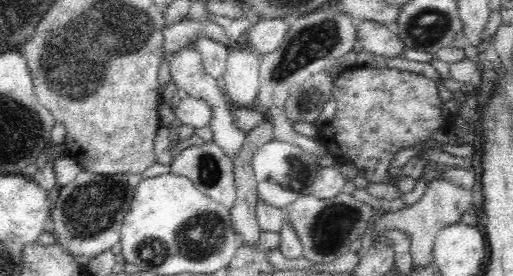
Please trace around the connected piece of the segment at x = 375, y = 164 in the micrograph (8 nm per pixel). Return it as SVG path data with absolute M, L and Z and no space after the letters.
M365 66L354 68L345 67L340 73L339 77L333 80L333 87L331 91L333 94L333 98L335 98L336 100L336 116L334 116L334 119L331 121L332 129L334 130L334 138L328 140L328 143L326 144L326 150L328 151L329 156L331 156L332 158L340 157L346 158L346 160L350 160L352 164L355 164L357 172L359 172L360 175L364 175L364 178L366 178L366 181L368 181L369 184L385 183L386 185L392 185L392 182L389 183L388 170L390 170L390 162L394 160L394 157L399 150L412 148L417 144L423 145L425 141L433 139L434 133L439 129L442 129L443 127L452 126L454 128L453 119L448 120L447 118L442 116L443 102L442 100L440 100L438 94L437 82L424 77L424 75L422 74L409 71L398 71L398 69L388 67L382 69Z

